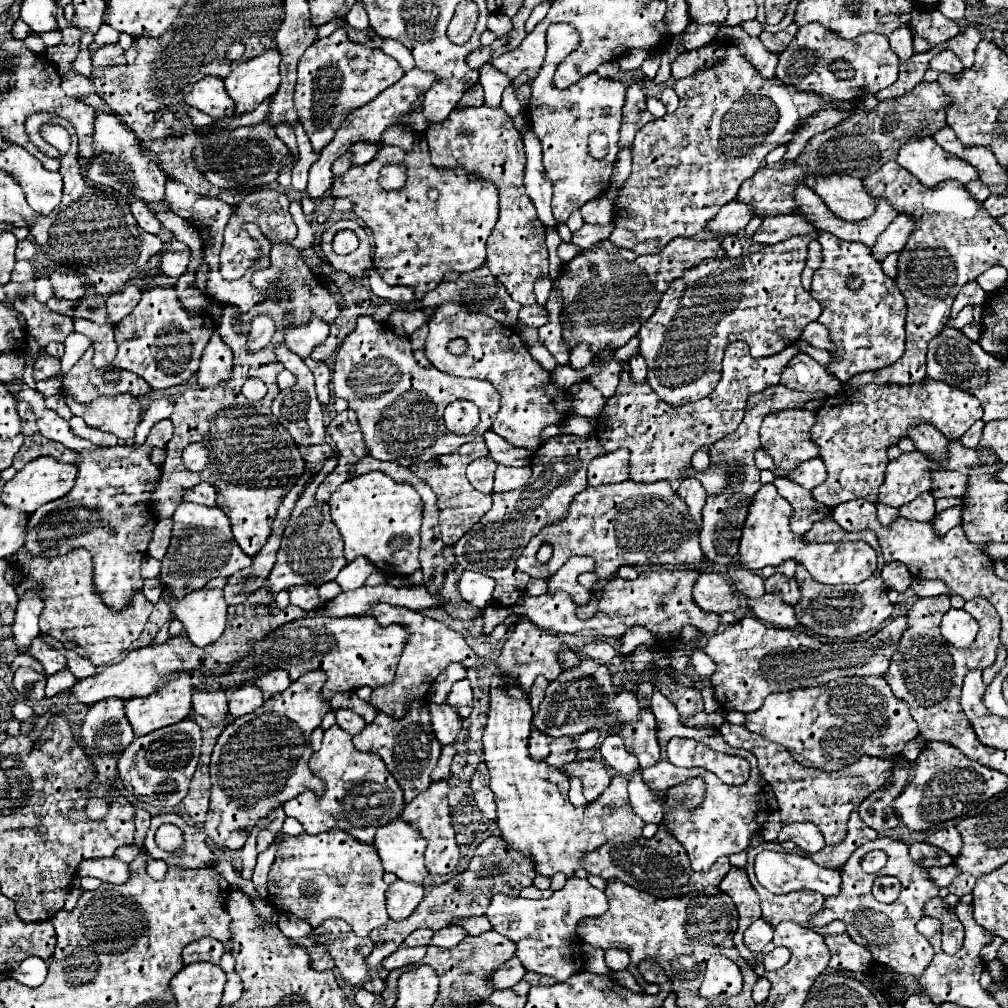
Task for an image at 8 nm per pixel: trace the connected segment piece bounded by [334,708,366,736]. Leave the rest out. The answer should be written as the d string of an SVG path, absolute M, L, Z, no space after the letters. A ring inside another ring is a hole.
M338 708L338 710L334 710L334 714L336 714L336 722L340 724L340 728L350 732L352 736L358 734L366 724L364 718L360 718L358 714L354 714L352 710L346 710L346 708Z

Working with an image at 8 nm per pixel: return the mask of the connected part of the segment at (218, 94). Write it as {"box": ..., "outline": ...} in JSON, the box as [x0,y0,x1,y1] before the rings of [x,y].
{"box":[184,76,234,118],"outline":[[[204,76],[198,80],[192,90],[184,96],[184,102],[206,112],[212,118],[232,118],[234,102],[224,90],[224,84],[218,76]]]}

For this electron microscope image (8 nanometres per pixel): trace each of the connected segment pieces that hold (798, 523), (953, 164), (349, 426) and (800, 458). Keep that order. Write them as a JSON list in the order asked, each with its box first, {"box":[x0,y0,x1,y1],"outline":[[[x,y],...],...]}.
[{"box":[774,476,832,536],"outline":[[[778,476],[774,480],[774,484],[776,484],[778,492],[794,508],[794,512],[790,516],[790,528],[792,528],[792,532],[796,536],[806,534],[816,522],[820,522],[820,520],[824,520],[824,518],[828,518],[832,514],[832,510],[828,506],[824,506],[824,504],[820,504],[820,502],[814,500],[814,496],[812,496],[810,490],[794,484],[792,480]]]},{"box":[896,136,978,188],"outline":[[[930,136],[906,142],[900,148],[896,162],[914,174],[926,188],[932,188],[944,180],[958,180],[960,184],[978,180],[978,170],[972,164],[952,156]]]},{"box":[326,410,366,470],"outline":[[[352,410],[338,412],[332,422],[326,428],[330,440],[334,442],[339,451],[339,461],[343,461],[344,470],[350,470],[350,466],[366,456],[366,444],[362,440],[362,432],[358,428],[358,420]]]},{"box":[760,410,820,474],"outline":[[[780,410],[764,418],[762,428],[760,428],[762,448],[774,460],[776,468],[782,470],[784,474],[796,470],[798,464],[810,458],[816,458],[820,454],[818,444],[814,444],[810,438],[810,428],[814,426],[814,420],[816,420],[816,412],[808,412],[808,410]]]}]

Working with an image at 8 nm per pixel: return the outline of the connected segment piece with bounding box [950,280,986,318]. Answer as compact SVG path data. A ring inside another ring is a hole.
M972 280L970 284L964 284L962 292L958 292L958 296L956 296L954 304L952 304L952 314L950 316L954 318L966 304L974 304L974 306L982 304L984 298L986 298L986 292L980 288L980 284L976 280Z

